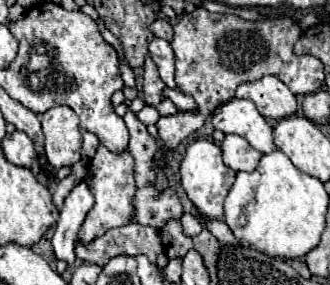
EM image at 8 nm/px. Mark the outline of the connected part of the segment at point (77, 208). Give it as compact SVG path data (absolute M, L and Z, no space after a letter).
M80 181L70 195L64 199L64 207L60 211L60 219L56 223L56 233L52 237L52 247L56 247L58 259L72 265L76 261L74 255L74 241L78 237L80 225L86 217L86 213L94 205L94 195L90 191L90 185L86 181Z

